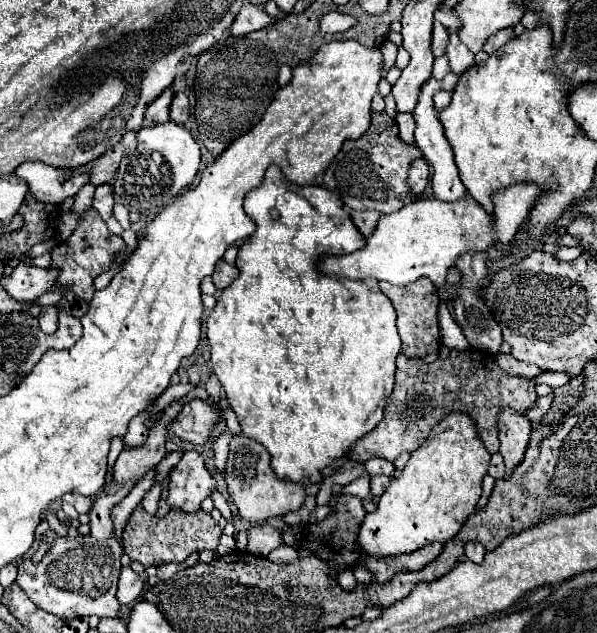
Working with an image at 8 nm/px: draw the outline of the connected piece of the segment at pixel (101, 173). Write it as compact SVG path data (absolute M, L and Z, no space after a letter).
M119 142L115 146L111 146L103 156L99 156L99 160L91 162L91 164L85 164L85 166L79 166L75 168L73 172L75 174L89 174L91 176L91 184L99 186L103 182L109 182L121 162L121 158L125 156L125 146Z

